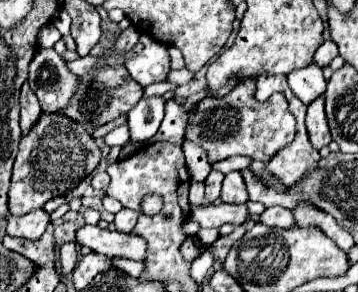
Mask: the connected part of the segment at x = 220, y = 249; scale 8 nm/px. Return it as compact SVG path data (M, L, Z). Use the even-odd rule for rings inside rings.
M236 227L230 235L218 237L218 239L214 241L214 245L210 247L212 253L214 253L214 259L218 259L220 263L224 263L224 259L226 259L226 255L228 255L230 247L232 247L232 245L242 237L242 235L244 235L244 229L242 229L242 227Z

